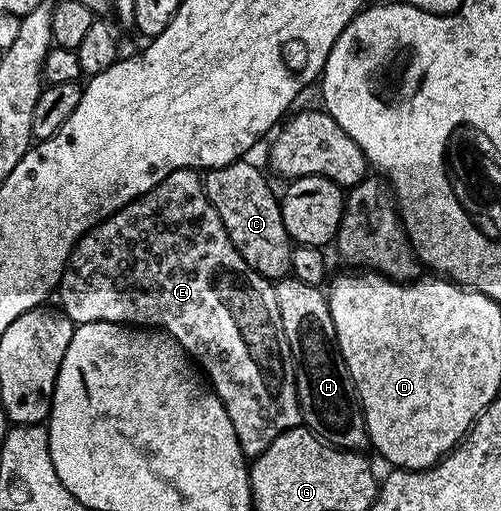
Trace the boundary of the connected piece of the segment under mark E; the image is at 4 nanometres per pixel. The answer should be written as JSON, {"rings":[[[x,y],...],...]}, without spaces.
{"rings":[[[176,170],[171,172],[171,176],[167,176],[167,180],[163,180],[155,188],[151,188],[151,192],[139,196],[131,204],[115,211],[109,218],[104,218],[99,225],[92,226],[74,244],[65,265],[65,271],[61,273],[59,309],[77,326],[92,322],[120,322],[127,326],[163,330],[170,334],[203,371],[209,385],[212,386],[221,403],[227,408],[227,416],[231,416],[231,424],[235,428],[235,436],[239,436],[242,452],[245,453],[246,459],[252,460],[269,447],[271,440],[275,440],[275,436],[279,436],[284,430],[290,430],[293,426],[302,425],[301,405],[297,403],[297,372],[293,368],[293,357],[289,351],[287,336],[283,336],[279,304],[275,304],[273,287],[274,283],[259,272],[255,272],[255,268],[251,268],[247,264],[247,260],[243,260],[243,256],[239,256],[235,244],[231,244],[231,240],[223,228],[223,220],[219,220],[219,212],[215,212],[211,200],[205,194],[202,175],[195,170]]]}

